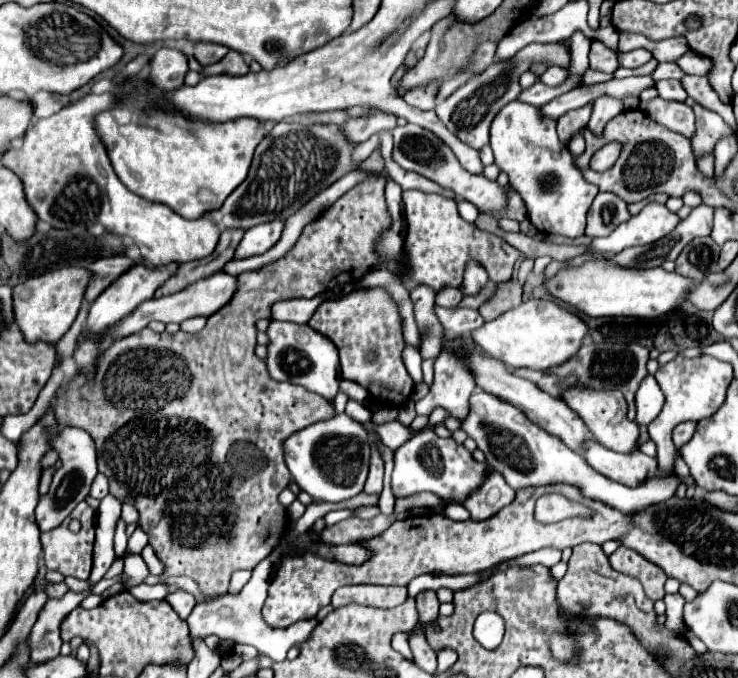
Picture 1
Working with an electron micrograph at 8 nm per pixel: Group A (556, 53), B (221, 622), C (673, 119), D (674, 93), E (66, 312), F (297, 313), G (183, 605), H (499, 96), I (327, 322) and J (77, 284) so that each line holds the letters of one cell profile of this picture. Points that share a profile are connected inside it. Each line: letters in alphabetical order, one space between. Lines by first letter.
A H
B
C
D
E J
F
G
I

